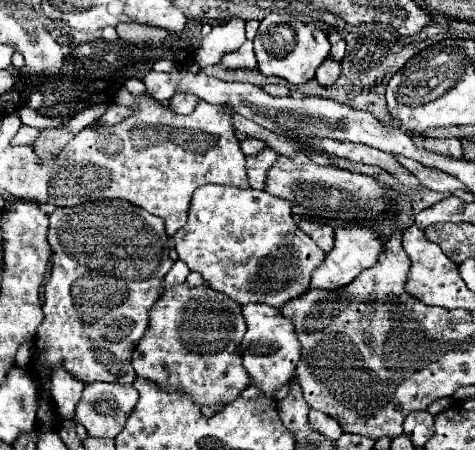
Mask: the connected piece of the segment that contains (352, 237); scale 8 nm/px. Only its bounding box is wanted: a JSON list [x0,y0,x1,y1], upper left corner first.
[311,226,385,290]

